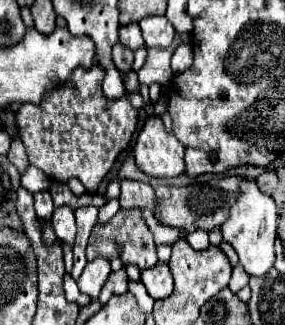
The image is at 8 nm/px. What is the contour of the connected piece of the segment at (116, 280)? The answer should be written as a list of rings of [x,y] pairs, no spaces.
[[[117,270],[117,272],[111,272],[107,282],[103,284],[101,288],[101,294],[99,294],[99,302],[101,304],[107,304],[107,300],[115,294],[125,294],[127,292],[127,274],[125,270]]]

